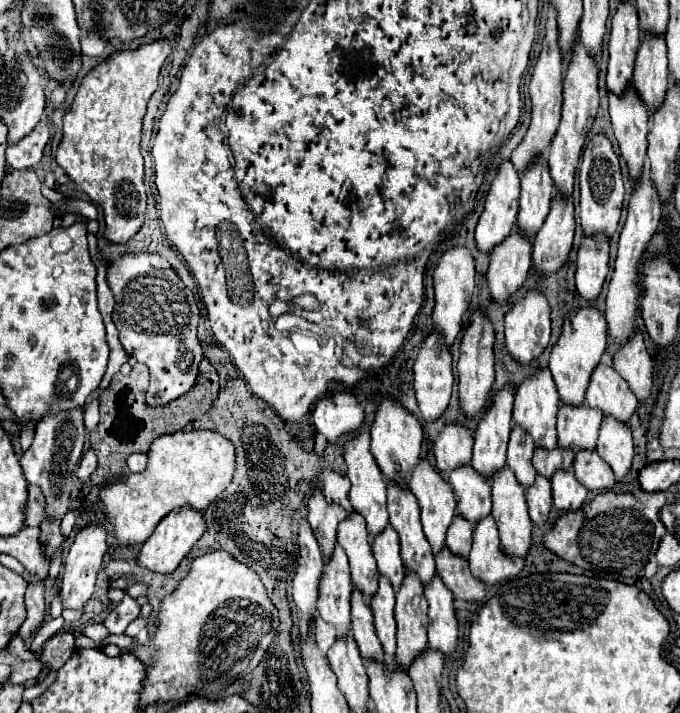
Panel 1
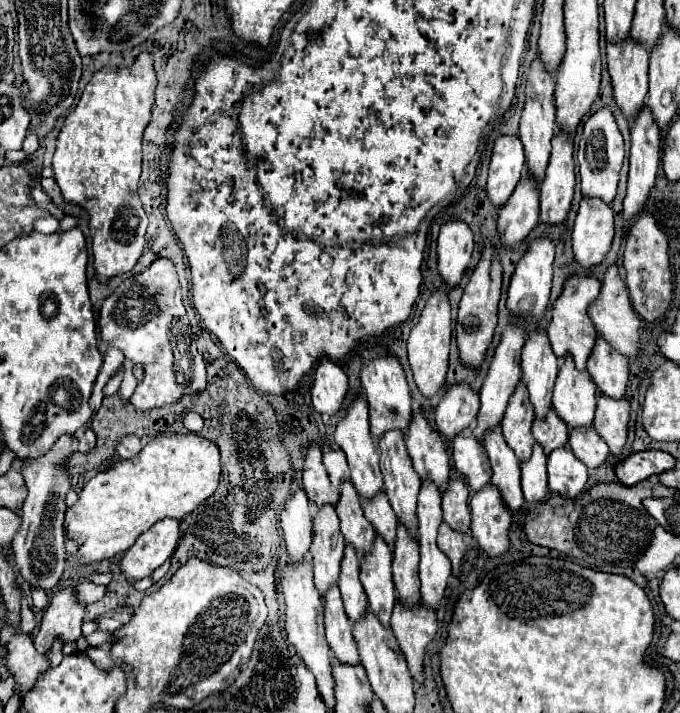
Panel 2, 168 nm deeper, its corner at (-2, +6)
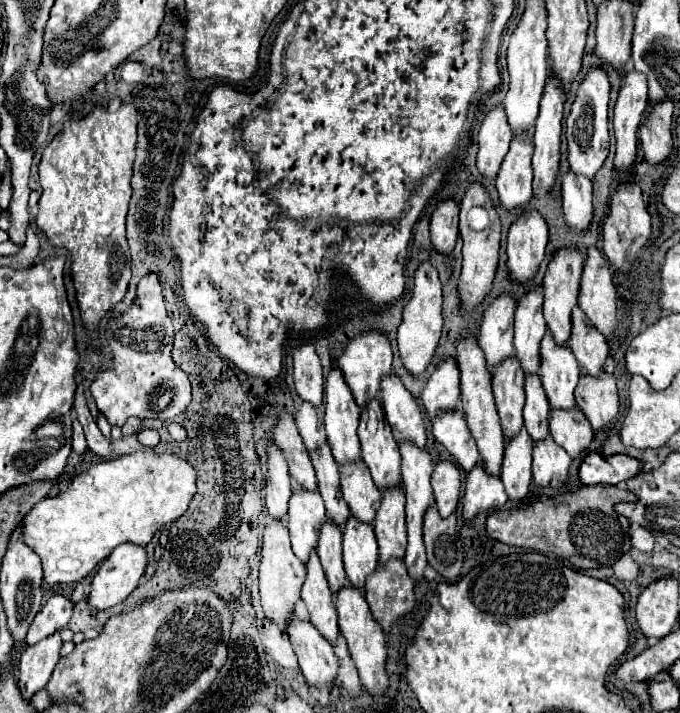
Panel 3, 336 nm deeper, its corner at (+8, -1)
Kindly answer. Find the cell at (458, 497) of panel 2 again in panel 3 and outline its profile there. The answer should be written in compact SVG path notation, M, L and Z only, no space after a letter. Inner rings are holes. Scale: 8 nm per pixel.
M439 462L431 476L431 486L435 492L435 506L441 518L451 516L457 510L459 492L461 492L459 468L451 462Z

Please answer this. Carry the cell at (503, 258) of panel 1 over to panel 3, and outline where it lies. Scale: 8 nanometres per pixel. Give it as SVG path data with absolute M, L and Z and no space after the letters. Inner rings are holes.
M513 136L511 148L495 180L499 202L505 210L523 208L533 196L531 194L531 180L533 180L531 156L533 156L533 142L517 140L517 136Z

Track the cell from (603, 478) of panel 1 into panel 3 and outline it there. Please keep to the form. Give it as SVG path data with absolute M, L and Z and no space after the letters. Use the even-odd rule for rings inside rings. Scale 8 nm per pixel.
M571 408L569 412L551 412L549 430L553 440L571 458L579 458L583 452L587 452L593 440L591 424L587 422L579 408Z

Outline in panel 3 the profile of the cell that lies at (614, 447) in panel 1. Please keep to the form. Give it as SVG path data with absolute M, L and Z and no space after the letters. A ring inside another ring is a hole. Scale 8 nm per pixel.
M605 372L599 378L581 376L577 386L577 406L587 416L593 432L601 432L619 412L619 396L615 378Z

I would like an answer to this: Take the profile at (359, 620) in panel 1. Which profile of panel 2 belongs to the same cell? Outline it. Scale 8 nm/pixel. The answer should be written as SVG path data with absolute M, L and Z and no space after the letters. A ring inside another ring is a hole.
M345 545L343 561L341 561L341 575L339 575L337 585L341 589L345 613L349 615L349 619L353 623L359 621L363 617L363 613L367 611L367 597L365 597L365 589L361 587L361 581L359 581L359 557L357 557L353 545Z

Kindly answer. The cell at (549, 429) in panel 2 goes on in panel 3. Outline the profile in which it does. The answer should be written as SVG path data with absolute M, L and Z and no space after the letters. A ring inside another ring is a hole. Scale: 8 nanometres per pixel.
M525 376L525 428L535 442L541 442L549 436L549 402L543 392L539 376Z

